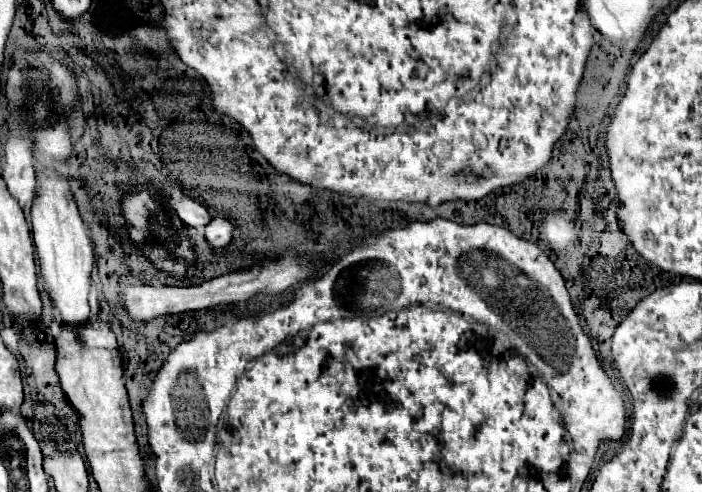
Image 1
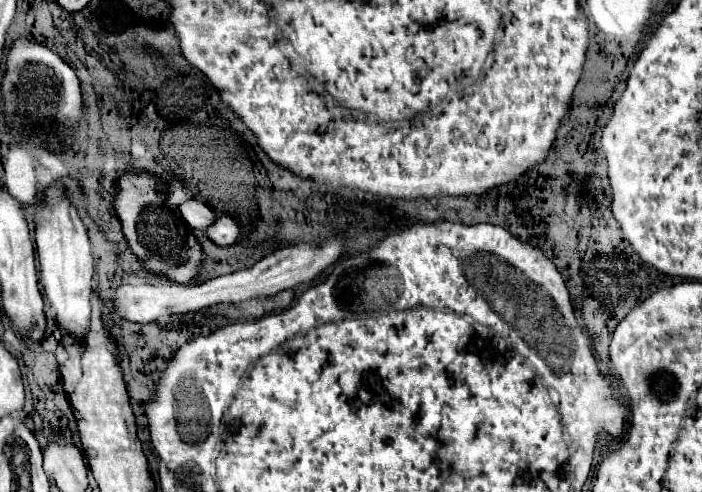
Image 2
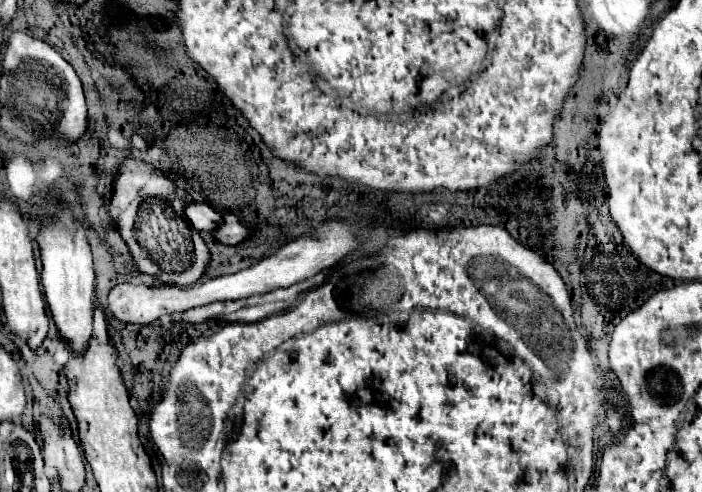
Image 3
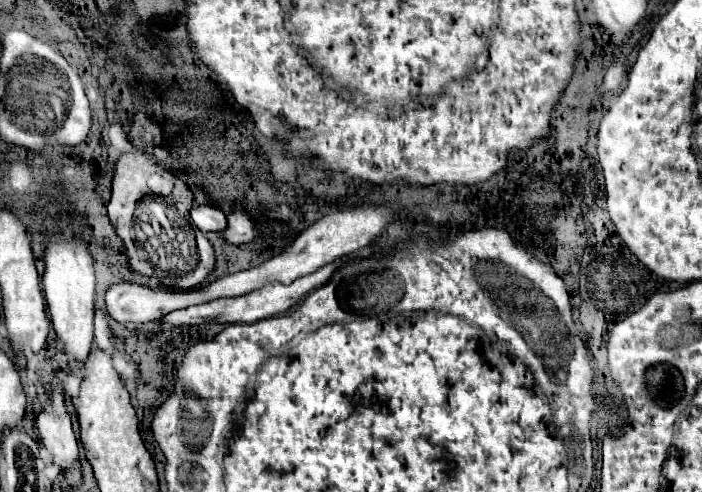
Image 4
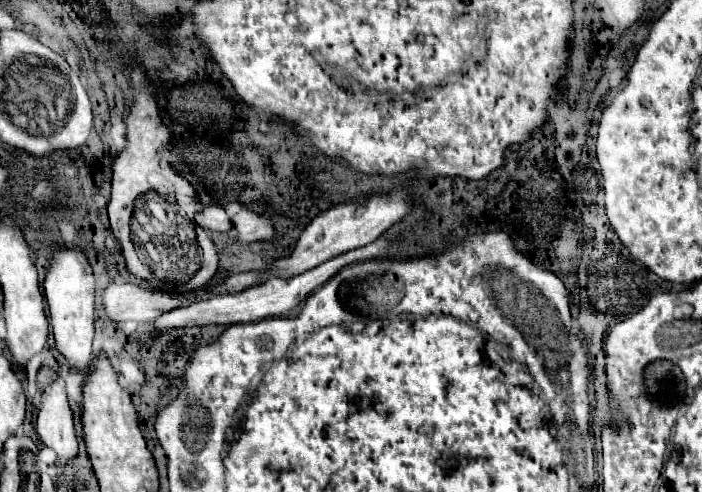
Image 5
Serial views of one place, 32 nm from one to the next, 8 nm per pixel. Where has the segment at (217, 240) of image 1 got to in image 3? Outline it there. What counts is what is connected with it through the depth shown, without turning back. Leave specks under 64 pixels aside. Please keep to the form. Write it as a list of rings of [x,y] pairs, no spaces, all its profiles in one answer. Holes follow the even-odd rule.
[[[226,212],[224,214],[224,224],[222,224],[222,228],[218,228],[216,230],[216,238],[220,240],[220,242],[224,242],[224,244],[240,244],[240,242],[244,242],[244,240],[248,240],[250,238],[250,228],[248,228],[248,224],[238,216],[238,214],[234,214],[234,212]]]

